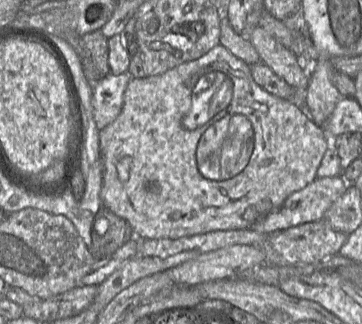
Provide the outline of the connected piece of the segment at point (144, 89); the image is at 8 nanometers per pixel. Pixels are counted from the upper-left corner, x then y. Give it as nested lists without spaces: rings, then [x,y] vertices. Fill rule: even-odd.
[[[220,44],[200,58],[182,63],[162,74],[132,77],[124,92],[120,114],[99,131],[99,141],[103,162],[103,207],[125,219],[134,236],[139,239],[177,239],[216,230],[249,229],[255,222],[280,207],[289,195],[303,189],[317,178],[317,169],[331,144],[331,138],[325,130],[317,125],[305,110],[291,100],[272,95],[259,86],[252,77],[250,66]]]

